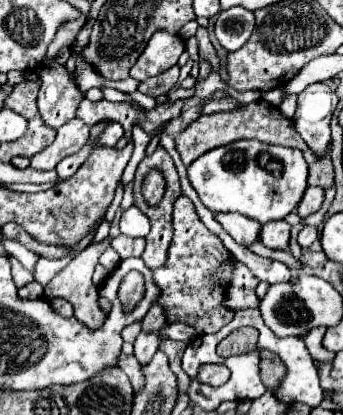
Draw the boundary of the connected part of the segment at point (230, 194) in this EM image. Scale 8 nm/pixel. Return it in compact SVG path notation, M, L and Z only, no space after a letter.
M242 139L200 155L190 163L188 177L200 201L210 211L238 211L240 215L266 223L284 219L298 207L308 187L308 165L298 149Z

